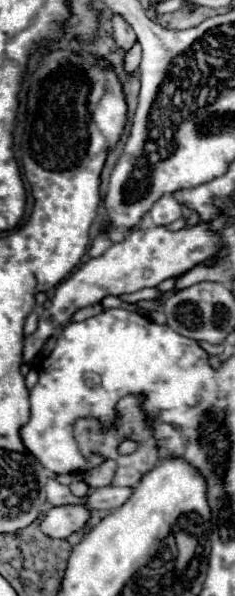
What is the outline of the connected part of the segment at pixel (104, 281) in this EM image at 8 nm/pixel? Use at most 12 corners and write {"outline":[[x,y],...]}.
{"outline":[[205,223],[133,229],[59,283],[31,363],[75,309],[189,271],[219,247]]}

